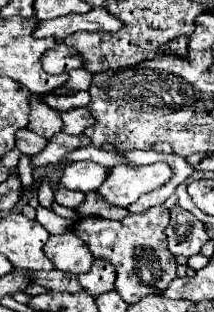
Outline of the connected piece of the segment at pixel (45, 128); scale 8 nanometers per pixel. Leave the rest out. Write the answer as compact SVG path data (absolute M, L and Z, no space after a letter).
M33 97L31 99L31 115L29 115L29 125L27 125L33 133L51 139L55 133L59 133L63 129L63 121L59 117L59 111L47 107L41 97Z

